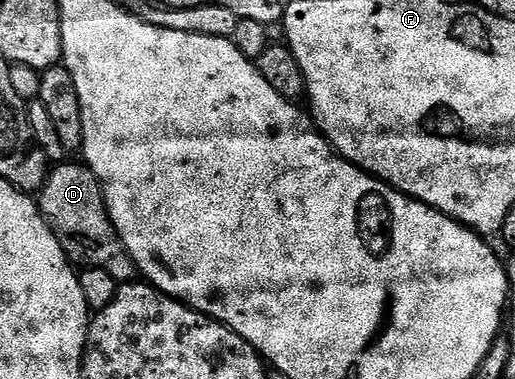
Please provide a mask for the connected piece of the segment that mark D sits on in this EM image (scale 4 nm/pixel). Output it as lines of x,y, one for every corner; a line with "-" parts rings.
73,160
55,165
47,173
42,189
37,191
36,201
48,228
52,228
60,248
75,267
104,268
104,272
108,272
108,276
112,276
119,284
135,281
132,256
128,256
120,236
114,231
106,211
102,187
86,165

